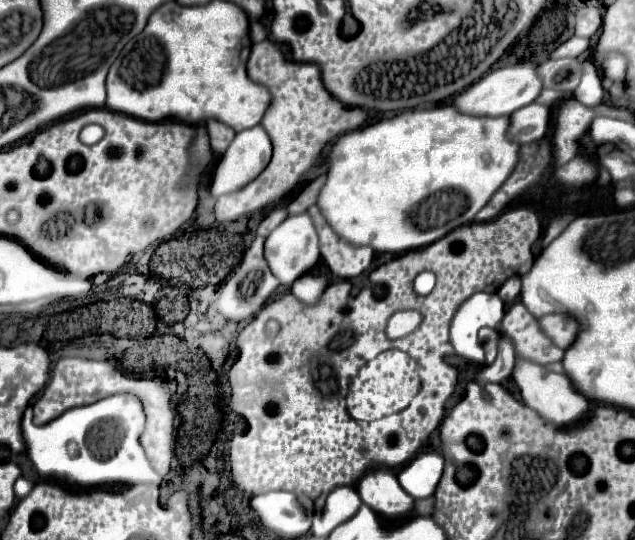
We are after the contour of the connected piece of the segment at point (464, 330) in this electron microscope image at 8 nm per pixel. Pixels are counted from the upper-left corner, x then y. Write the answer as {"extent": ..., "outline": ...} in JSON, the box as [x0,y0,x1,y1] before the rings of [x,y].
{"extent":[451,292,505,364],"outline":[[[477,292],[465,300],[451,318],[451,344],[457,356],[471,362],[483,364],[483,348],[477,340],[477,332],[483,326],[497,328],[501,316],[505,314],[505,304],[497,294]]]}

